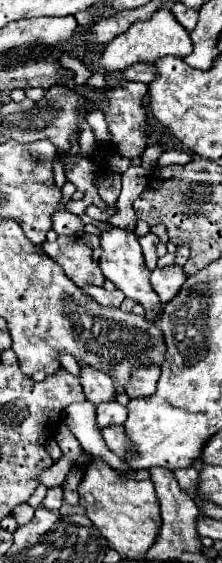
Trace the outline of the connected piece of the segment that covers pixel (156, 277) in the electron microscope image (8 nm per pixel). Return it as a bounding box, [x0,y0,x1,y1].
[151,264,187,304]

